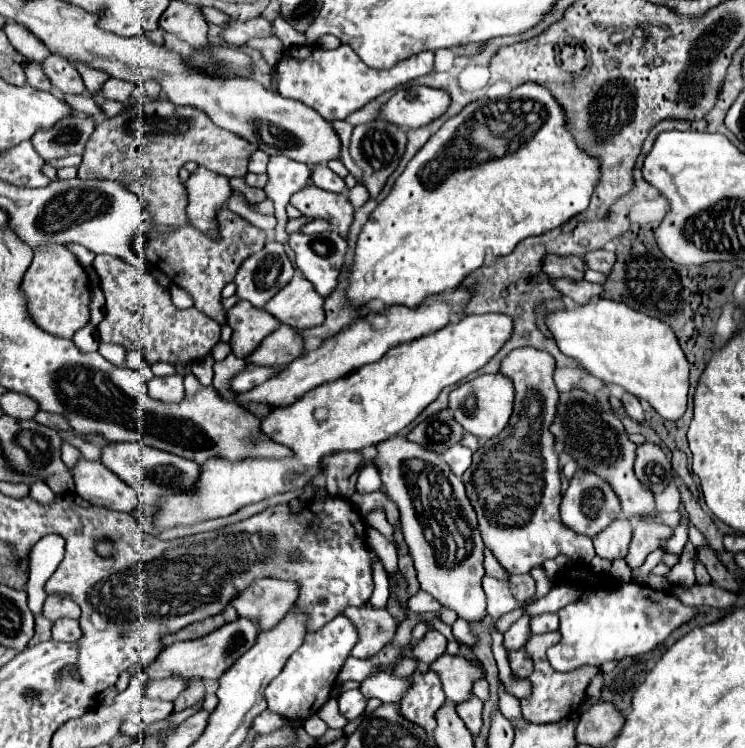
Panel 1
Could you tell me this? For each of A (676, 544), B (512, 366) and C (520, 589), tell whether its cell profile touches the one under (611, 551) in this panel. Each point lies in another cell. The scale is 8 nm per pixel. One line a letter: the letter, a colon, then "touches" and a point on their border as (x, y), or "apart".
A: apart
B: touches (593, 546)
C: apart

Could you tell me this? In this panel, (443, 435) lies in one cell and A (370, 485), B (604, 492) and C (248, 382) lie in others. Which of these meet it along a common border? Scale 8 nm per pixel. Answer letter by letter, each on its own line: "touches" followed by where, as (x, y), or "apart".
A: apart
B: apart
C: apart

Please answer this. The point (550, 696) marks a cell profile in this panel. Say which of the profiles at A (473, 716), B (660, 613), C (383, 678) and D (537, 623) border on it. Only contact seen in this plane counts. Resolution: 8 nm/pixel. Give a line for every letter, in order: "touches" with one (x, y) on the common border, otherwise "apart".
A: apart
B: touches (563, 671)
C: apart
D: touches (544, 632)

